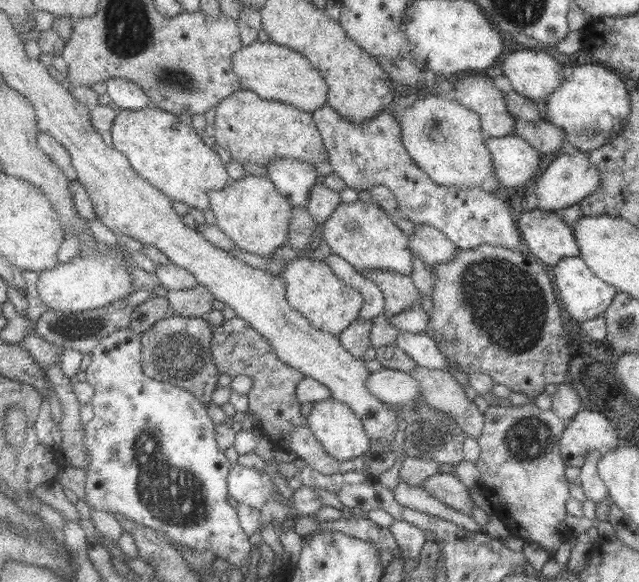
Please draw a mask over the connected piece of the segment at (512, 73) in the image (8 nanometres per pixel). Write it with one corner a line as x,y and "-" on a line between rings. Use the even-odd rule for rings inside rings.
542,48
513,52
503,62
504,75
517,94
541,104
561,86
568,72
561,58
553,56
557,55

